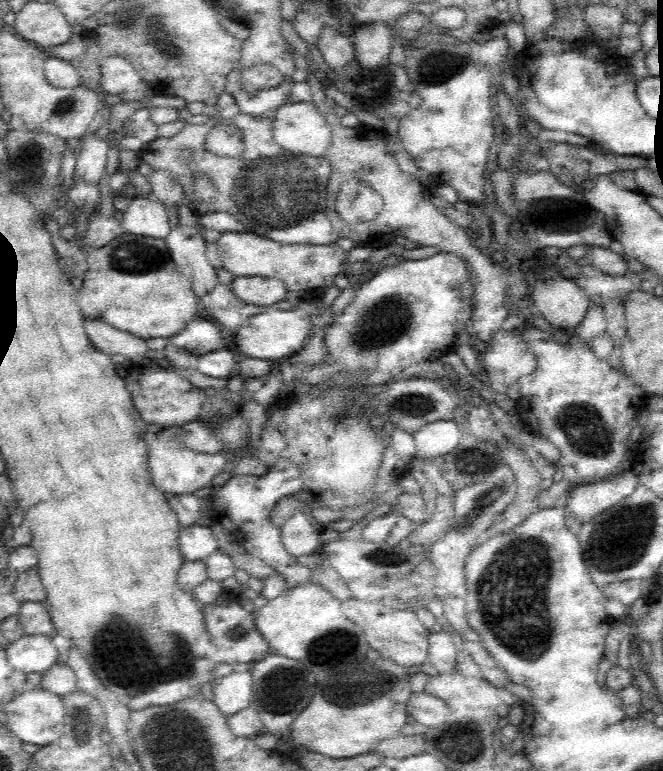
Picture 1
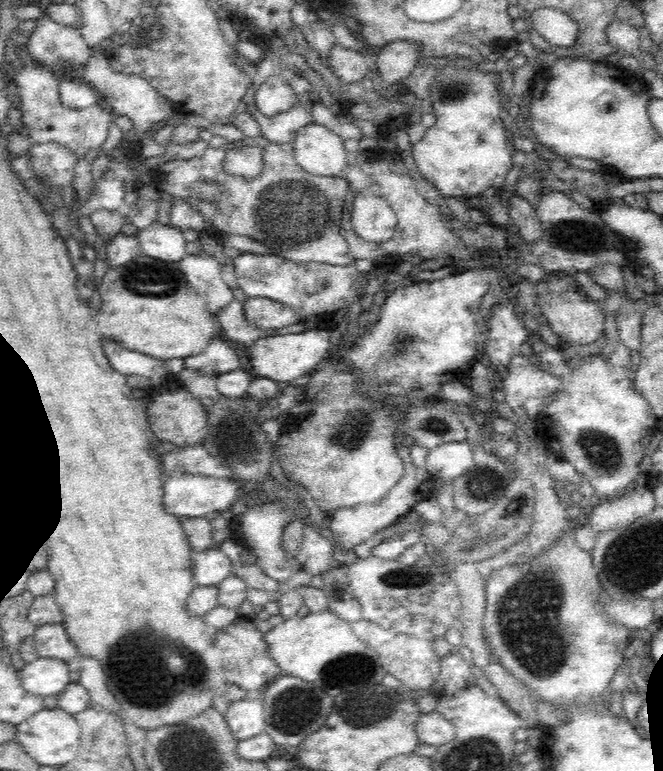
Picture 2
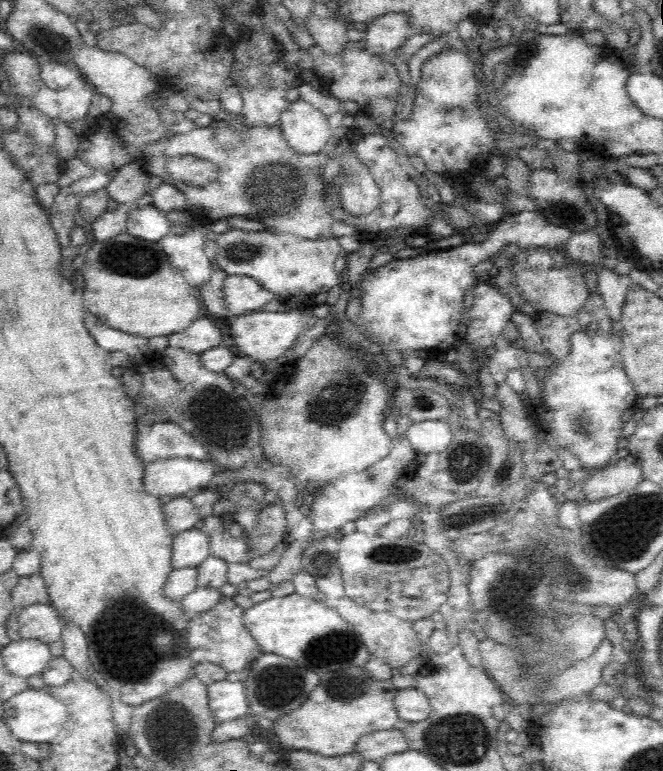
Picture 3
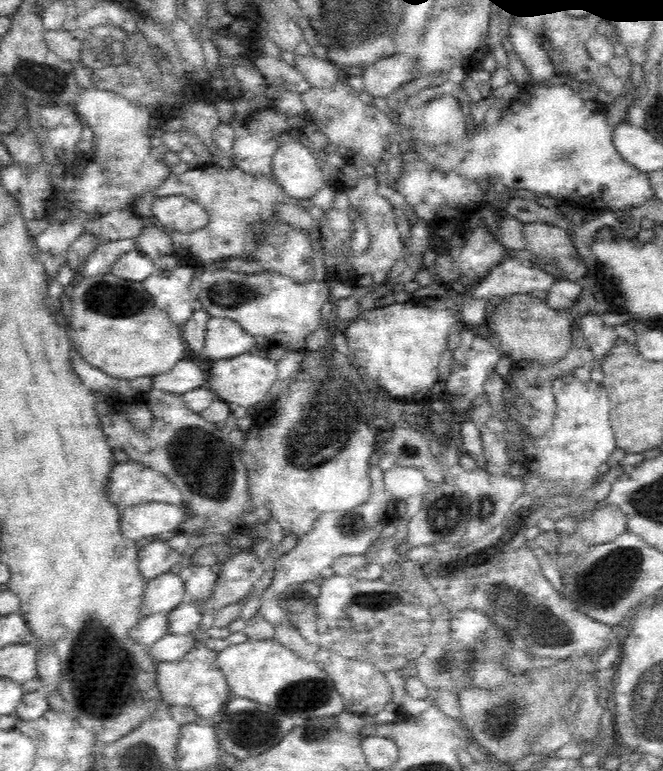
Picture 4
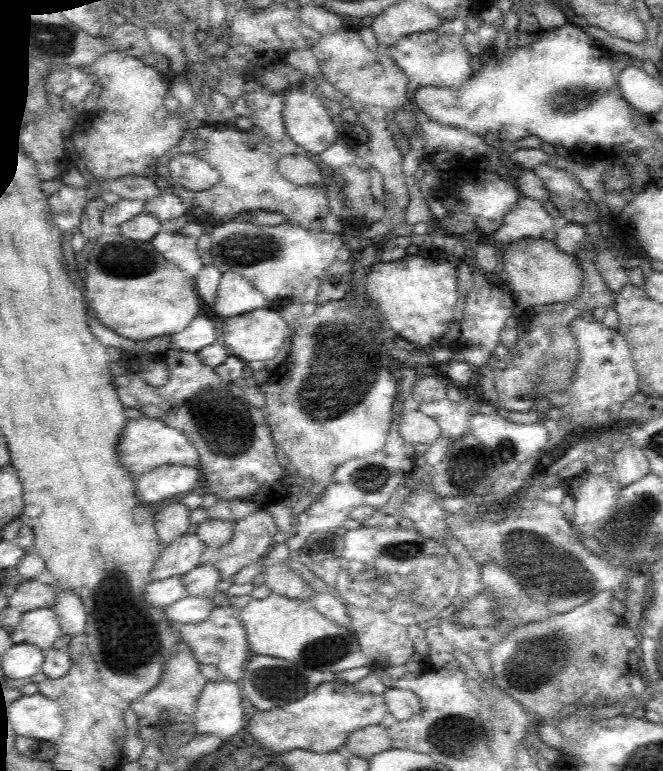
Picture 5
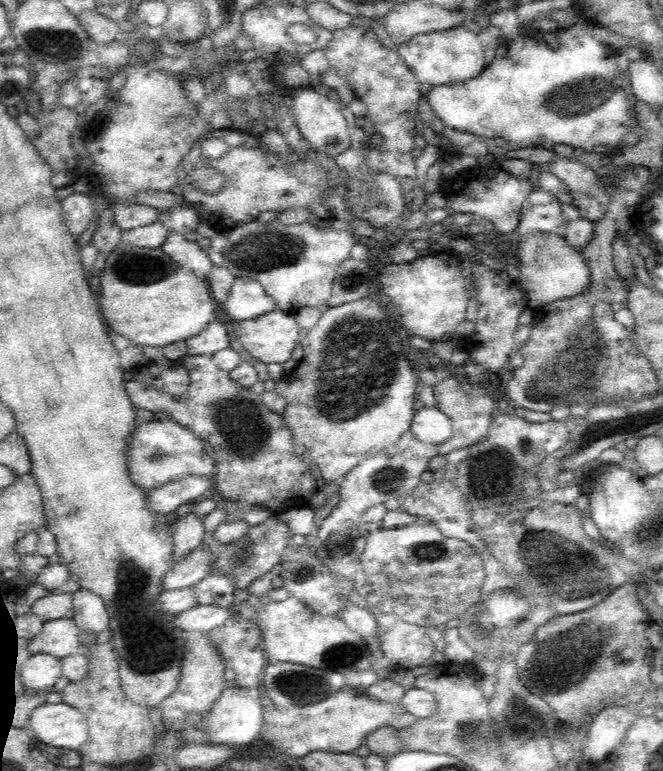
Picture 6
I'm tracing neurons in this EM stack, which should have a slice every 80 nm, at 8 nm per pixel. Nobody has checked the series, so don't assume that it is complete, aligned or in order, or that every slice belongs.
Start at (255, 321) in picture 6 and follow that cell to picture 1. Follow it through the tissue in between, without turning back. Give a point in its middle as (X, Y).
(278, 334)

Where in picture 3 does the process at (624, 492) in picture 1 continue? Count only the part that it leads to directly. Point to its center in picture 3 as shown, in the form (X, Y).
(624, 474)

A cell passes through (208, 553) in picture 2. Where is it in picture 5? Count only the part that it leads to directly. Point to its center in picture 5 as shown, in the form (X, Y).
(179, 558)

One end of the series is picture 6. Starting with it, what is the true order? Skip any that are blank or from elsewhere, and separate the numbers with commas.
6, 5, 4, 3, 2, 1

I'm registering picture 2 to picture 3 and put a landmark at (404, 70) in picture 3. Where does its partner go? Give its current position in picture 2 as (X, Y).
(421, 92)

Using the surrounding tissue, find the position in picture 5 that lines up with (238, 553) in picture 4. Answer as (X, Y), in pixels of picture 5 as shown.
(259, 509)

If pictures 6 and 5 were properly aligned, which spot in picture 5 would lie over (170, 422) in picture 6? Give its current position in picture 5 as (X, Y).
(152, 416)

